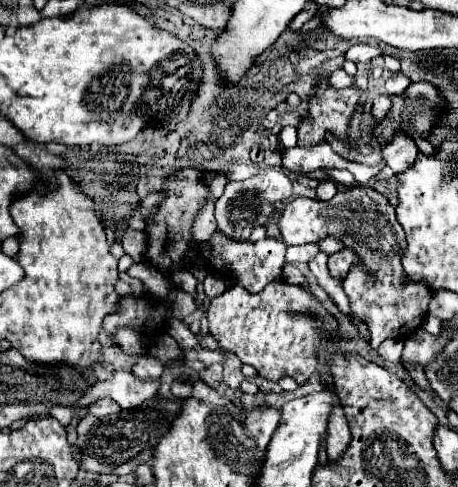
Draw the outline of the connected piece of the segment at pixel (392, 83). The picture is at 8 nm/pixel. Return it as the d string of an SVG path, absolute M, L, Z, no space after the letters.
M402 73L392 75L390 79L386 79L386 93L388 93L390 97L400 95L408 85L410 85L410 79L408 79L406 75L402 75Z

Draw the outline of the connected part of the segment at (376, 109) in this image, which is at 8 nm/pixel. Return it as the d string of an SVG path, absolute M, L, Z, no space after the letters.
M380 95L376 101L374 101L374 107L372 107L372 113L376 117L376 121L382 121L388 117L390 113L390 107L392 107L392 101L388 95Z

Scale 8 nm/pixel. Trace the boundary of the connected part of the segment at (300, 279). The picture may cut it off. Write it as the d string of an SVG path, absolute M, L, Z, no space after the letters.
M290 263L284 265L284 269L282 269L282 279L284 279L286 283L292 283L292 285L302 285L302 287L308 285L308 281L306 281L306 277L300 273L300 269L294 267L294 265L290 265Z

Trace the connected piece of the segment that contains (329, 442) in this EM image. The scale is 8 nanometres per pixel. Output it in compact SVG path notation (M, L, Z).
M334 405L334 413L330 413L328 431L326 431L326 451L328 459L336 461L346 447L350 445L350 427L344 417L344 411L340 405Z

